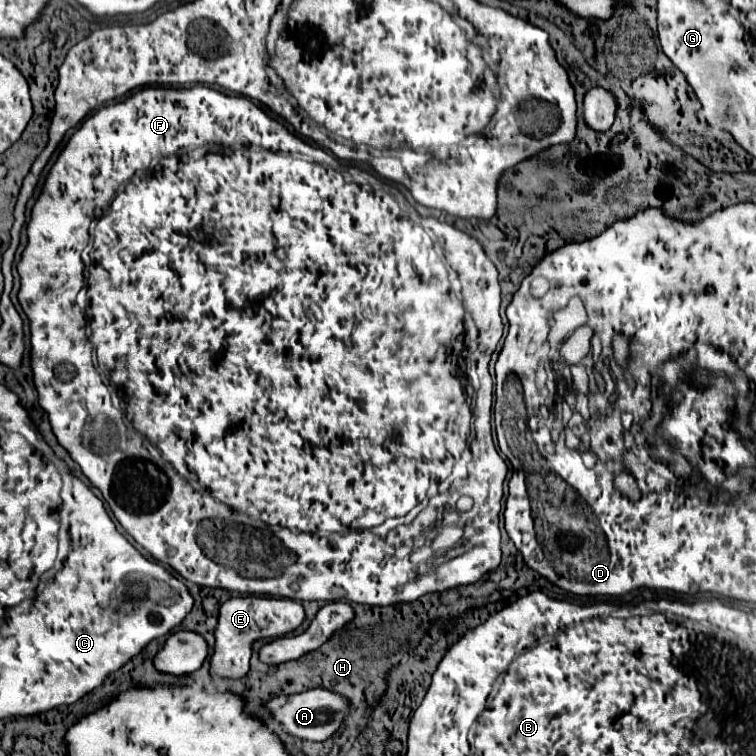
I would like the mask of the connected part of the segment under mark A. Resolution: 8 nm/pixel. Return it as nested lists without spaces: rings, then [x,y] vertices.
[[[310,689],[298,695],[280,695],[274,697],[266,703],[268,711],[272,713],[272,717],[282,725],[282,729],[298,739],[310,739],[310,741],[324,741],[330,735],[334,735],[338,731],[338,727],[342,725],[344,713],[348,711],[350,703],[346,697],[336,695],[332,691],[326,689]]]

